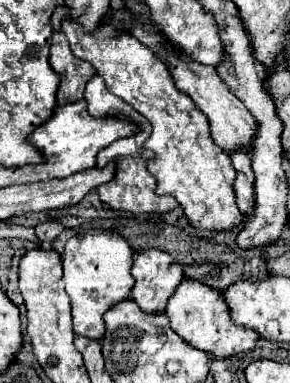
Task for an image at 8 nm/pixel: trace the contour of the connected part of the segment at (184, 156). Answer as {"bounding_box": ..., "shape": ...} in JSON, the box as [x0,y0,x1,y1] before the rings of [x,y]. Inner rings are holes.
{"bounding_box":[62,18,242,230],"shape":[[[72,18],[62,20],[62,32],[66,34],[66,38],[72,46],[74,56],[90,62],[96,68],[96,72],[104,78],[108,90],[112,94],[116,94],[118,98],[122,98],[124,102],[128,102],[134,110],[138,110],[142,116],[146,116],[146,120],[152,124],[152,132],[150,132],[150,138],[144,142],[144,148],[154,152],[154,158],[148,160],[148,170],[154,174],[154,178],[158,182],[156,192],[160,196],[172,194],[182,204],[184,214],[188,216],[190,224],[194,224],[198,228],[228,230],[234,224],[240,224],[242,212],[236,206],[234,188],[232,188],[232,182],[234,182],[232,160],[226,154],[226,150],[216,146],[216,142],[212,140],[206,116],[194,106],[194,102],[188,94],[184,94],[182,90],[176,88],[166,64],[148,46],[144,46],[132,32],[120,32],[118,36],[100,40],[94,32],[86,32],[82,28],[82,24]]]}

